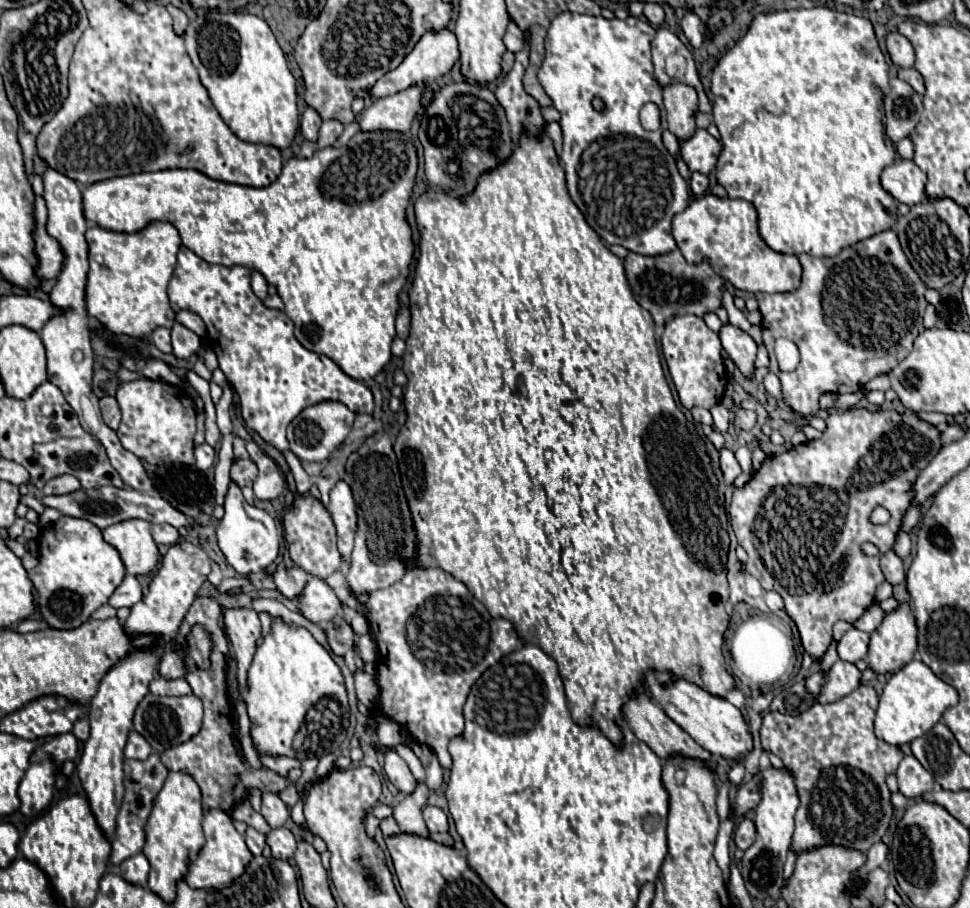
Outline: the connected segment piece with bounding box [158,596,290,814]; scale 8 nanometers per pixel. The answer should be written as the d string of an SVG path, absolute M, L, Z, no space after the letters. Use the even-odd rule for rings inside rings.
M198 596L188 610L178 636L176 636L176 646L174 650L168 650L158 666L158 674L166 680L178 680L184 678L194 696L198 696L204 702L204 724L202 730L190 738L188 742L168 748L162 752L162 762L168 770L182 770L188 772L196 784L202 790L202 804L204 808L222 808L224 812L232 812L234 804L244 800L248 796L250 788L258 788L260 792L272 792L280 794L290 786L290 780L286 776L280 776L272 772L270 768L252 768L246 758L240 754L240 748L234 742L234 726L232 726L232 704L228 700L228 690L226 690L226 652L228 652L228 638L220 626L222 618L222 606L212 598L212 596ZM196 624L202 624L206 634L212 640L212 652L210 652L210 666L208 668L196 668L188 670L186 668L186 650L188 650L188 638L190 632Z

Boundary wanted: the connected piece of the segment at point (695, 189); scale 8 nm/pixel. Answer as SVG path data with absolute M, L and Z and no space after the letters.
M692 172L690 188L692 188L692 194L694 194L694 196L706 194L706 190L708 190L708 176L704 176L704 174L700 174L700 172Z

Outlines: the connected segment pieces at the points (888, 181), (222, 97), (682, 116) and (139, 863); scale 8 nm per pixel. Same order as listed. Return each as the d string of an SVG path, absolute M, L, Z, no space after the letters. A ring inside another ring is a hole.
M898 160L882 172L882 188L908 206L924 200L926 174L912 160Z
M200 12L188 24L184 42L212 104L240 140L262 142L280 150L292 144L298 130L296 80L264 20L248 12Z
M670 84L664 86L664 108L668 112L668 130L678 138L688 138L696 130L694 116L698 112L698 94L688 84Z
M140 852L140 854L124 860L124 862L120 864L120 868L118 868L118 874L120 874L126 882L146 886L148 882L148 870L150 870L148 860L146 860L146 856Z

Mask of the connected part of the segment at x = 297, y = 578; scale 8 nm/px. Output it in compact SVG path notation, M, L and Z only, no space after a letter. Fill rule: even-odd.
M290 568L290 570L276 570L272 574L274 582L276 582L276 588L290 600L298 600L306 582L308 582L308 576L302 568Z

